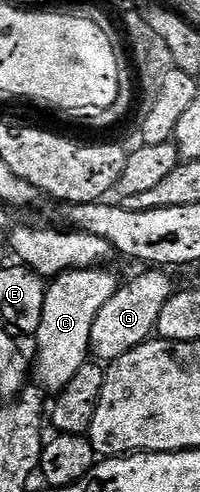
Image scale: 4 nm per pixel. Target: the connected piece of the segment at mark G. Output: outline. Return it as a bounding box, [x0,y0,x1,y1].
[89,268,175,363]

